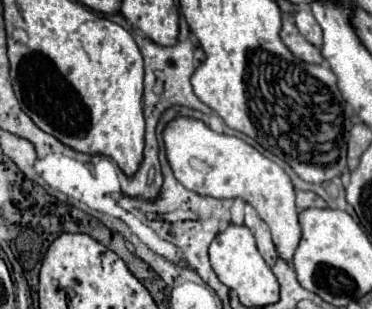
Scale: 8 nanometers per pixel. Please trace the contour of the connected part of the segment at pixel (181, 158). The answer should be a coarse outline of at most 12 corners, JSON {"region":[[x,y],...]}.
{"region":[[194,117],[166,123],[174,177],[248,201],[282,259],[300,243],[286,171]]}

